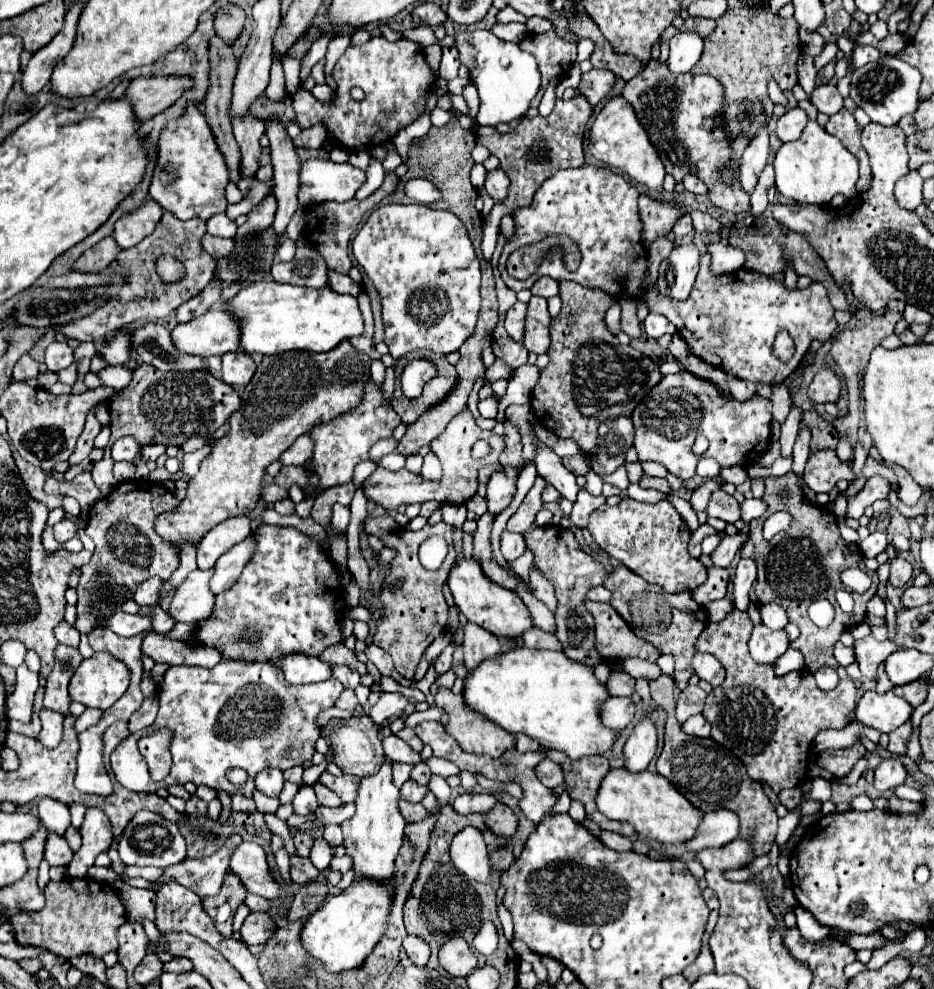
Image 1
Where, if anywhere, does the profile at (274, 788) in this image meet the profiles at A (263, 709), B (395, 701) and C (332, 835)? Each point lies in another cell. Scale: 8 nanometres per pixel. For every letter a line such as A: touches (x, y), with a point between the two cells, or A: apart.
A: touches (263, 770)
B: apart
C: apart

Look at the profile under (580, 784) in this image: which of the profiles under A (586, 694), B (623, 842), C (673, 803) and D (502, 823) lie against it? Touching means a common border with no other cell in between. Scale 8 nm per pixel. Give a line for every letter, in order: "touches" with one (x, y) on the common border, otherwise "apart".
A: touches (570, 756)
B: touches (613, 831)
C: touches (601, 810)
D: apart

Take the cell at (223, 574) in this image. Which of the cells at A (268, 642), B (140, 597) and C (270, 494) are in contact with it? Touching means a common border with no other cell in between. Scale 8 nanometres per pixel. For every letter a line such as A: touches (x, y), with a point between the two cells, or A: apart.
A: touches (243, 568)
B: apart
C: apart

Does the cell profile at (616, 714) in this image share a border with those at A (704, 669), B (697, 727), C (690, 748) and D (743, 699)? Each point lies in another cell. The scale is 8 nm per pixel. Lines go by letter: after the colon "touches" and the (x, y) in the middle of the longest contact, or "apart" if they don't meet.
A: apart
B: apart
C: apart
D: apart

